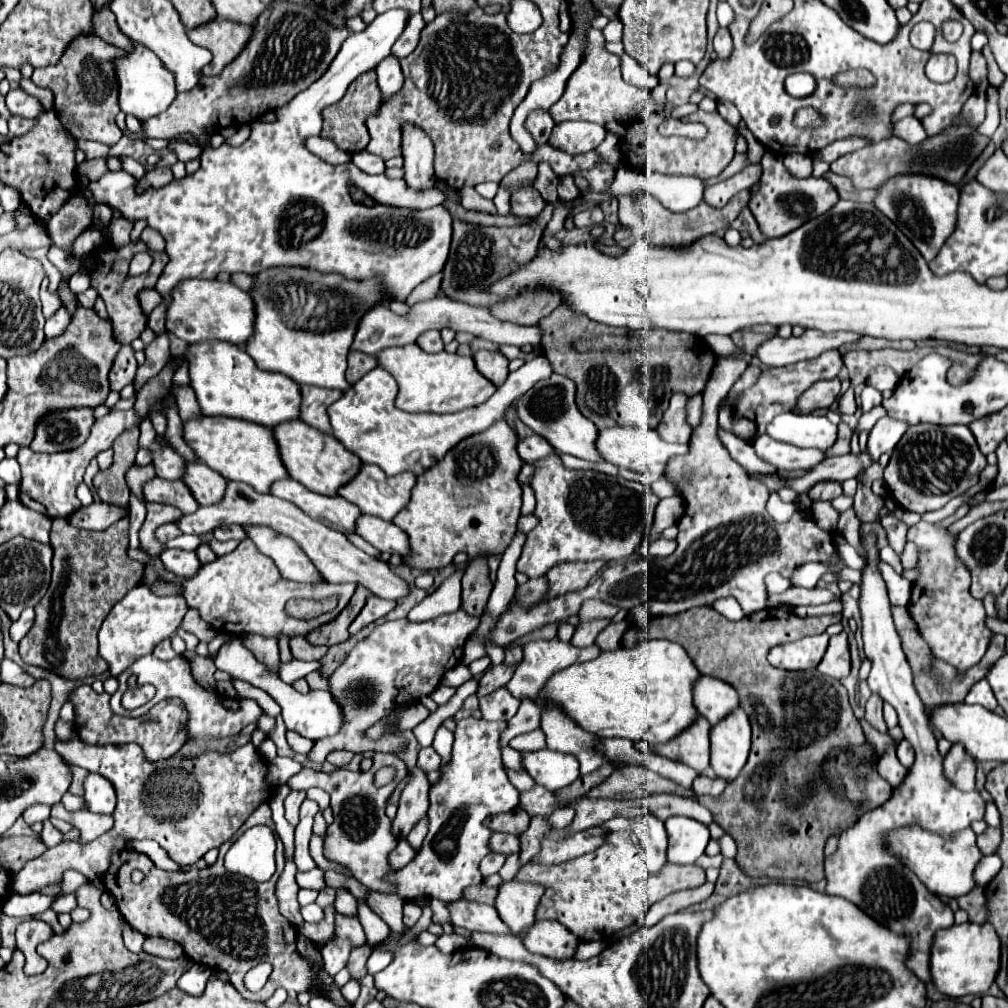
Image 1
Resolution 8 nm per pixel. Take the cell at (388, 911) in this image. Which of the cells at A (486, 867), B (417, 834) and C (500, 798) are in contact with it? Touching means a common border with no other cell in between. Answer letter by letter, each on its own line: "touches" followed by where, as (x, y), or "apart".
A: apart
B: apart
C: touches (399, 897)

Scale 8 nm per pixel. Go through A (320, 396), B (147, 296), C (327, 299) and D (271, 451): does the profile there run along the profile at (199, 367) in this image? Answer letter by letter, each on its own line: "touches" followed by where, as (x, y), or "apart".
A: touches (301, 401)
B: apart
C: touches (269, 370)
D: touches (238, 418)

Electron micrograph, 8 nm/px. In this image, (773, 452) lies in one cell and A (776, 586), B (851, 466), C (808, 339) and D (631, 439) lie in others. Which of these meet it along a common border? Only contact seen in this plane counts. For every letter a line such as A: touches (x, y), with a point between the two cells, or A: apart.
A: apart
B: touches (817, 464)
C: apart
D: apart

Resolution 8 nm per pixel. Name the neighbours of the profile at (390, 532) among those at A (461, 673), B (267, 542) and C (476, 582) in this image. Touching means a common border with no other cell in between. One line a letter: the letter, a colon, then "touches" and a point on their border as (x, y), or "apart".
A: apart
B: apart
C: apart

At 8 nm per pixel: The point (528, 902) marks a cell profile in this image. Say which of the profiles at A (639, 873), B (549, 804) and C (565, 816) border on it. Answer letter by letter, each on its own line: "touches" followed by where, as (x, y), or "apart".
A: touches (541, 893)
B: apart
C: apart

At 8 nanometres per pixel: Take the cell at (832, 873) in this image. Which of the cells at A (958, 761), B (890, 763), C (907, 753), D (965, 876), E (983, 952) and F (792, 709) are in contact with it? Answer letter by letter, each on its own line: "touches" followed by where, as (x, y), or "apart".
A: touches (951, 780)
B: touches (902, 780)
C: touches (914, 750)
D: touches (907, 865)
E: touches (930, 948)
F: touches (850, 826)

